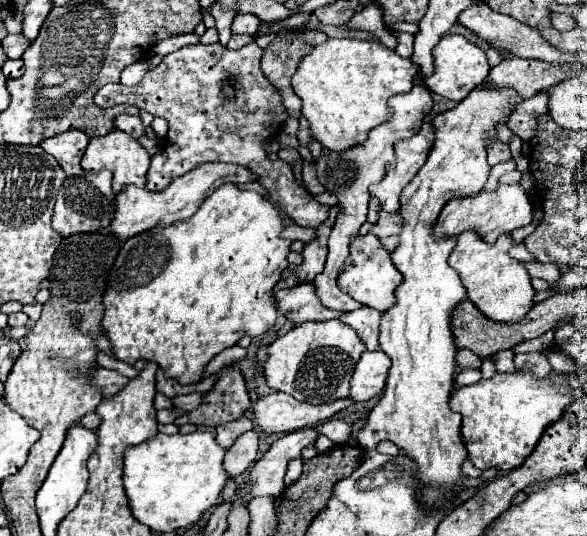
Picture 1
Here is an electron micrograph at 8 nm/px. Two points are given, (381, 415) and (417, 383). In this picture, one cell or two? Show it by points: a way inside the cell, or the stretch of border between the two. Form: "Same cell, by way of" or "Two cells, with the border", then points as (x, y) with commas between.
Same cell, by way of (390, 423)

